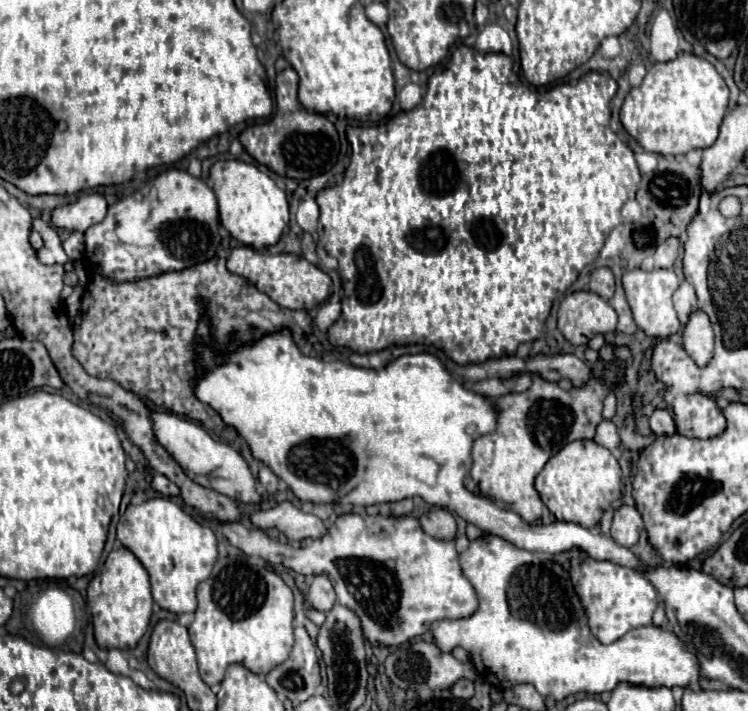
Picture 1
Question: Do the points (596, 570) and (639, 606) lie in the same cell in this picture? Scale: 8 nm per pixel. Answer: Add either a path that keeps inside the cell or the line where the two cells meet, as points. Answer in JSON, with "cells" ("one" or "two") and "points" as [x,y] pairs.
{"cells":"one","points":[[612,571],[614,582],[624,594],[630,609]]}

